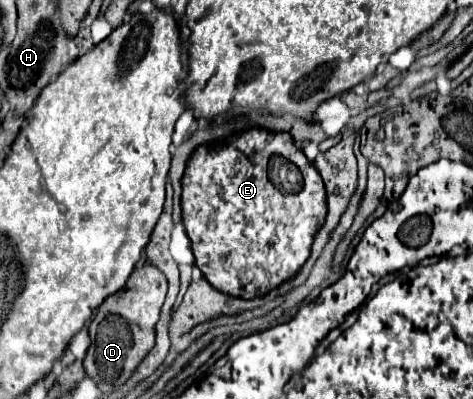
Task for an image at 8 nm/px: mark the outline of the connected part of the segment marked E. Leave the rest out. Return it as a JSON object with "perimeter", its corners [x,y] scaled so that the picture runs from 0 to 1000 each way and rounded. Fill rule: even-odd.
{"perimeter":[[[526,323],[484,353],[471,353],[467,363],[429,363],[408,383],[383,464],[387,564],[395,594],[404,599],[416,669],[459,729],[505,749],[556,744],[573,724],[590,719],[598,704],[619,699],[653,649],[662,589],[683,569],[683,554],[691,544],[691,494],[683,449],[662,419],[662,409],[624,363],[611,333]],[[577,388],[611,388],[611,404],[632,419],[645,449],[645,469],[632,484],[598,489],[564,449],[564,409]]]}

